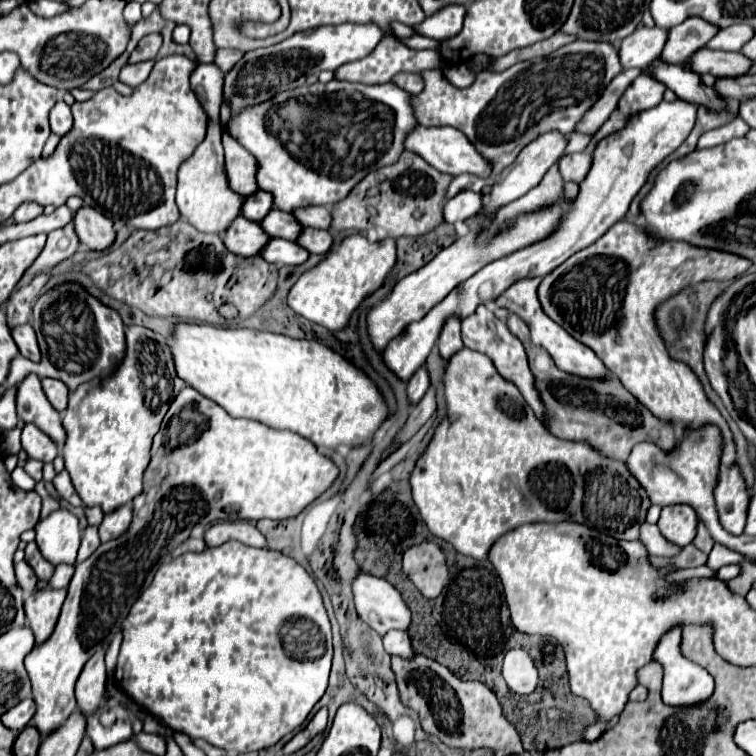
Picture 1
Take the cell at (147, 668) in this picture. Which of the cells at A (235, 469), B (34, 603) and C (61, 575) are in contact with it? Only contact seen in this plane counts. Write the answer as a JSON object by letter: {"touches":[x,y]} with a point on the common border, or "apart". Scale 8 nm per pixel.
{"A":{"touches":[141,592]},"B":"apart","C":"apart"}

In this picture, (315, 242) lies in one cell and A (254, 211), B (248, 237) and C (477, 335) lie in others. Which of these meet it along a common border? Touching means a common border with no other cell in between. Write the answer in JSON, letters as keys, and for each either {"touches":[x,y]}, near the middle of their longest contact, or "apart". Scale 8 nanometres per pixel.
{"A":"apart","B":"apart","C":"apart"}

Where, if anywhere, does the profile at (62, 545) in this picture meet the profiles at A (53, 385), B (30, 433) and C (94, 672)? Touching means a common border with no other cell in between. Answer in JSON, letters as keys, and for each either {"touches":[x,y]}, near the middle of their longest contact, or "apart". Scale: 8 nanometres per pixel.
{"A":"apart","B":"apart","C":"apart"}

